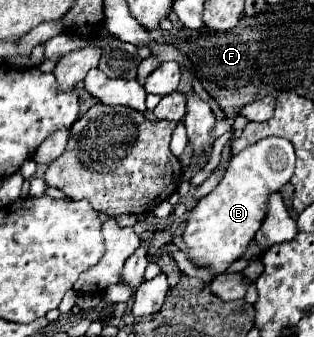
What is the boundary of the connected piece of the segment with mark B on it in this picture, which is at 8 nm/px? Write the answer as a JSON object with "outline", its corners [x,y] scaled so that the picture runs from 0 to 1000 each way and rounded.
{"outline":[[[850,409],[748,457],[723,493],[710,534],[691,558],[640,588],[615,617],[596,677],[583,688],[583,718],[602,736],[602,766],[627,789],[666,789],[685,819],[710,813],[723,789],[768,766],[799,706],[831,671],[844,641],[844,599],[863,570],[882,570],[901,546],[927,534],[939,493],[933,427],[908,409]]]}

